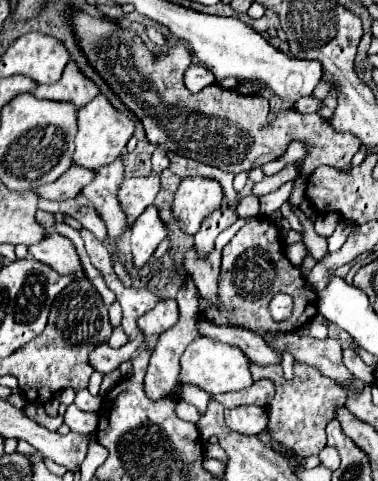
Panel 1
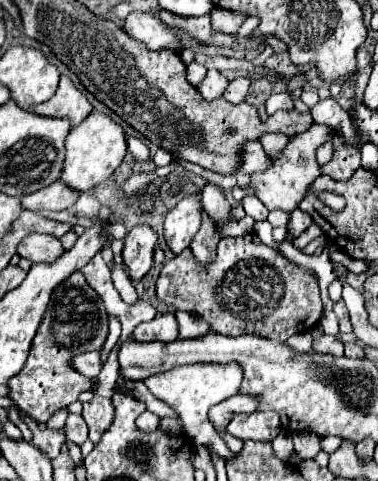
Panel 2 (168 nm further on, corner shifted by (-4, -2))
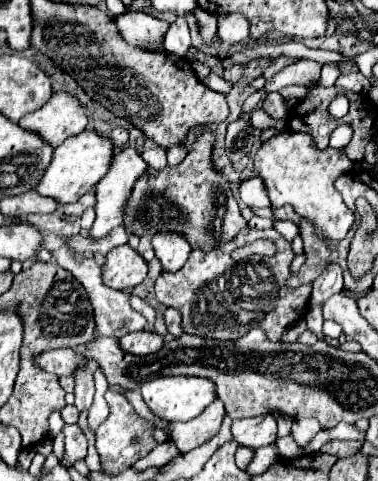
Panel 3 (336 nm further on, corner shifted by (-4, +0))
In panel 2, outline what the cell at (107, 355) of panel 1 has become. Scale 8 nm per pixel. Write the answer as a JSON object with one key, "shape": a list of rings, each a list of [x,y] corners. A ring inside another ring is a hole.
{"shape":[[[92,350],[92,352],[84,352],[80,356],[76,356],[76,360],[72,360],[76,366],[76,370],[80,370],[80,374],[84,374],[86,378],[96,378],[102,370],[102,350]]]}

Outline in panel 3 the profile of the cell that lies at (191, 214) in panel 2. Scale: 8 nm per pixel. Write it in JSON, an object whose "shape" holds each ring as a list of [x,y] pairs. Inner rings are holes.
{"shape":[[[172,232],[156,234],[152,238],[152,250],[162,264],[162,272],[180,270],[186,264],[190,254],[188,242],[180,234],[172,234]]]}

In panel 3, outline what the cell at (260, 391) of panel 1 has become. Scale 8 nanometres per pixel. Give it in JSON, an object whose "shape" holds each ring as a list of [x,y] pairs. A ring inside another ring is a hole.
{"shape":[[[214,400],[196,420],[168,424],[166,430],[168,430],[168,436],[174,442],[174,446],[184,454],[184,452],[194,450],[196,446],[202,446],[212,436],[216,436],[224,414],[226,414],[224,404],[220,400]]]}

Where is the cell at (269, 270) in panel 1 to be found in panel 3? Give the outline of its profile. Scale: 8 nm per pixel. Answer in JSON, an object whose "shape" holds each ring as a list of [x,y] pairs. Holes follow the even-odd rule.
{"shape":[[[246,226],[230,242],[206,254],[200,250],[192,250],[182,270],[174,274],[160,274],[156,280],[156,298],[158,302],[180,310],[184,334],[214,340],[238,340],[248,330],[260,328],[266,332],[268,340],[276,342],[280,340],[284,330],[304,318],[312,292],[312,284],[304,284],[296,290],[286,288],[284,280],[288,280],[292,274],[292,258],[294,254],[290,250],[290,242],[284,240],[274,228],[254,230]],[[258,238],[272,240],[278,248],[276,256],[250,256],[242,262],[232,260],[232,250],[246,246]]]}

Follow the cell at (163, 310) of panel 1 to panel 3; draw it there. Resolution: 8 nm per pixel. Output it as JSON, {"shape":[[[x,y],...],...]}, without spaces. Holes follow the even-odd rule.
{"shape":[[[134,332],[120,338],[120,348],[134,356],[148,356],[162,348],[162,336],[156,332]]]}

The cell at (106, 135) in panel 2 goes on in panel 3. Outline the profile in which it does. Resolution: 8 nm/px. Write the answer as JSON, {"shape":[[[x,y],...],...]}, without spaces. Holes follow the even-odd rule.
{"shape":[[[84,130],[78,136],[68,138],[64,144],[60,144],[54,154],[52,162],[46,168],[44,176],[36,184],[36,192],[48,198],[54,198],[58,204],[72,204],[80,200],[92,186],[96,186],[104,174],[108,172],[110,156],[112,156],[112,140],[96,134],[94,130]]]}

